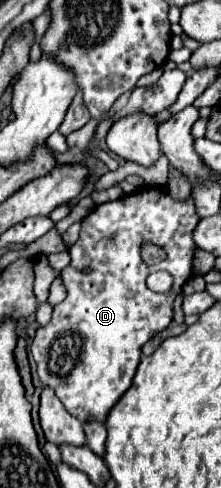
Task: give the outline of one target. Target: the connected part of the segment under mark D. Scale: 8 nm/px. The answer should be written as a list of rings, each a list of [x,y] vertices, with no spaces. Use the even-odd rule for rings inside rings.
[[[142,185],[140,189],[134,191],[134,195],[126,193],[118,201],[108,201],[94,207],[80,221],[82,225],[80,237],[68,251],[72,257],[72,263],[58,273],[58,277],[62,279],[62,285],[66,287],[66,299],[54,307],[50,323],[36,331],[36,337],[32,343],[32,355],[38,365],[40,381],[52,387],[58,399],[64,403],[64,407],[80,421],[86,421],[90,417],[98,421],[106,419],[106,413],[116,405],[116,401],[132,385],[136,367],[142,357],[142,345],[154,333],[170,325],[172,315],[174,315],[172,303],[176,295],[180,293],[182,285],[192,277],[192,261],[194,261],[194,249],[196,249],[192,231],[198,225],[198,221],[200,217],[196,215],[194,197],[190,195],[184,201],[174,199],[162,185]],[[142,243],[154,243],[162,247],[168,253],[168,257],[154,267],[148,267],[140,259]],[[82,267],[92,267],[92,271],[84,275],[80,271]],[[154,271],[168,271],[174,277],[174,287],[168,293],[154,293],[146,287],[146,277]]]

